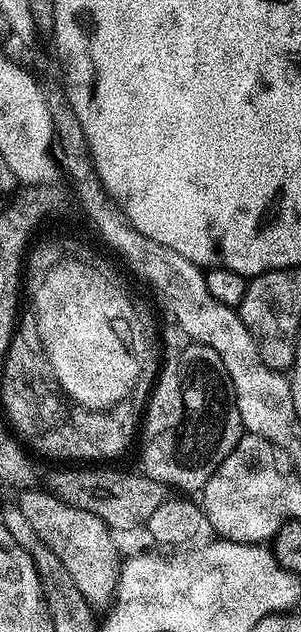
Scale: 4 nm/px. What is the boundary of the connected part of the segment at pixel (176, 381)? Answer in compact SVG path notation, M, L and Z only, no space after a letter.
M192 342L183 353L179 354L179 359L174 361L172 365L162 366L161 376L158 377L157 383L152 388L151 394L147 400L147 410L143 415L143 430L139 435L139 447L141 443L141 467L140 470L147 477L151 477L155 481L162 483L166 489L178 487L178 492L193 493L189 491L200 492L207 485L207 481L215 473L215 469L219 469L219 465L233 452L235 445L241 440L243 428L241 426L241 418L239 417L239 405L237 399L233 395L233 386L231 385L231 377L227 373L227 369L223 365L223 357L219 357L219 353L215 353L215 349L211 349L202 343Z

